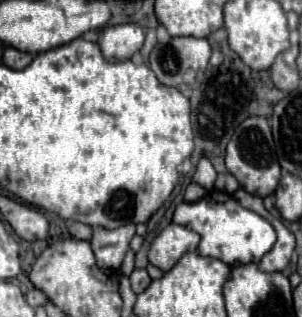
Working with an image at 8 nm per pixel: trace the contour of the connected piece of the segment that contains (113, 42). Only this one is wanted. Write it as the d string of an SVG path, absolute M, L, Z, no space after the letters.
M118 24L108 26L100 32L98 46L106 60L128 60L134 52L140 50L144 42L144 30L136 24Z

